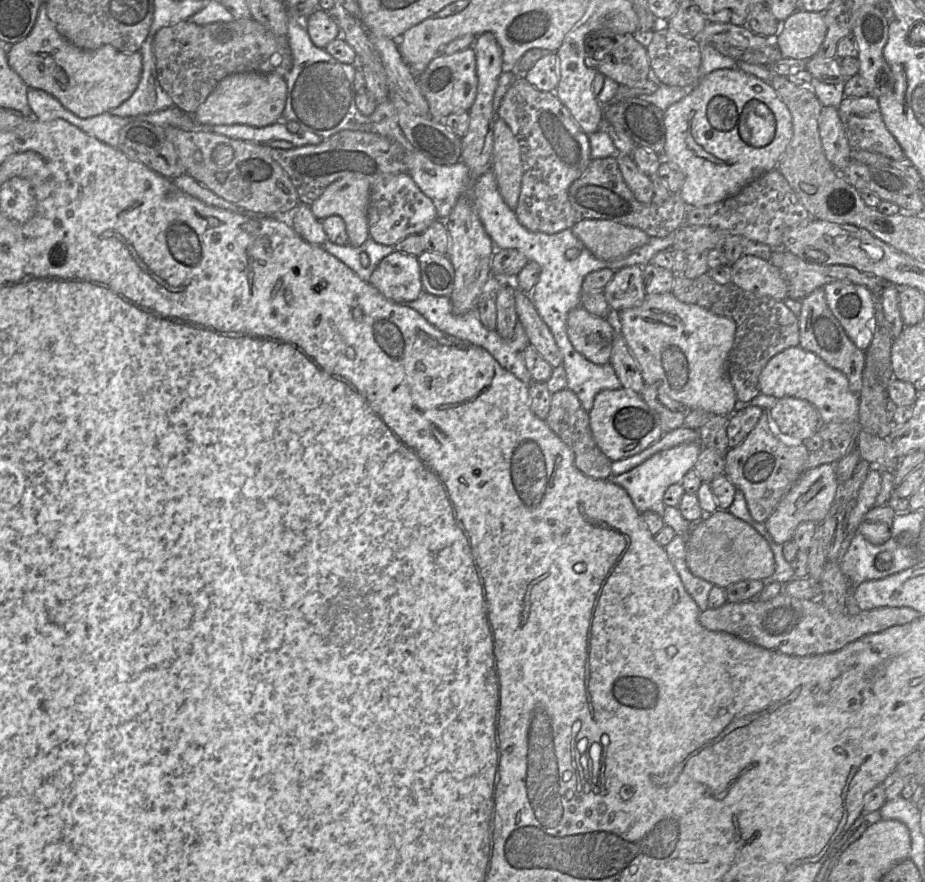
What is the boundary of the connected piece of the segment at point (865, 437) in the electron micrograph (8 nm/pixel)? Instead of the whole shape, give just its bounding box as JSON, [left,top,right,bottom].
[857,429,902,470]

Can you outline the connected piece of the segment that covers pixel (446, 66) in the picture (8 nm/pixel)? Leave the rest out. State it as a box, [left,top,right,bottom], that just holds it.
[417,47,478,120]

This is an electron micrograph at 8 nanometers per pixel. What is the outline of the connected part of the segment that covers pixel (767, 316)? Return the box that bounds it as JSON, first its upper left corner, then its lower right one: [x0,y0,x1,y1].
[671,273,799,402]

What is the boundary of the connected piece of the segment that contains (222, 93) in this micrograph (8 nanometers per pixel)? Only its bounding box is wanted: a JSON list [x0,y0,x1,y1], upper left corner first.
[193,72,287,127]

